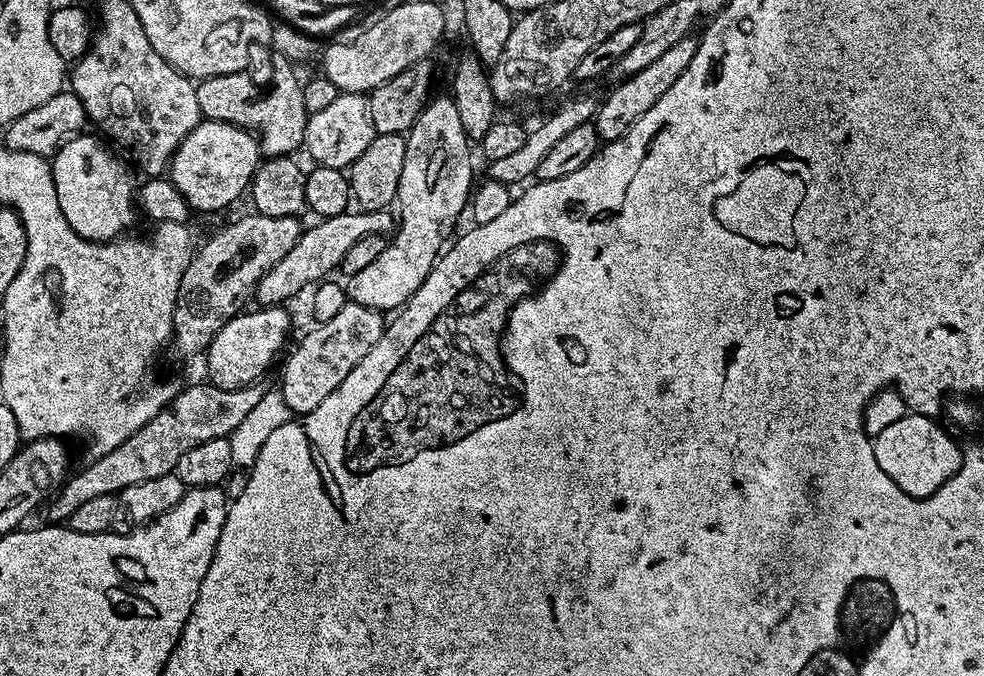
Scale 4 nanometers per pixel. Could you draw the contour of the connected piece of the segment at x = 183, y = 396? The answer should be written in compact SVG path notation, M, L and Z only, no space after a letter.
M211 382L203 383L192 384L189 388L181 387L172 401L158 414L154 414L154 418L150 418L150 422L146 422L146 426L142 426L142 430L130 434L130 438L126 438L126 442L122 442L122 446L95 457L91 461L93 464L88 465L77 476L69 475L64 483L59 485L60 497L56 501L53 499L47 505L47 508L49 507L48 516L52 519L49 521L66 522L70 518L70 514L74 514L74 510L79 510L89 498L102 498L102 494L115 496L116 493L126 490L126 486L134 486L134 482L147 482L149 478L162 478L162 474L175 472L178 462L181 460L182 454L186 454L186 450L190 450L202 442L210 442L210 438L229 436L245 420L249 410L257 405L266 390L265 385L260 382L238 390L222 390Z

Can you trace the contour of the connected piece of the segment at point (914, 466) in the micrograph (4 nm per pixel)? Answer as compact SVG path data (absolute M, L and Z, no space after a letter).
M900 414L897 420L892 420L889 424L885 423L880 431L875 433L872 445L874 446L874 458L878 458L878 466L888 475L899 488L916 500L926 498L934 494L954 474L958 474L960 463L964 460L961 445L956 445L956 440L939 424L939 419L922 416L919 414Z

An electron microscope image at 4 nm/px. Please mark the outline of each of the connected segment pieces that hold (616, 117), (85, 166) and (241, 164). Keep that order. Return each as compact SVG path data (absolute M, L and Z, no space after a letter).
M687 38L670 46L670 50L666 50L666 54L658 58L658 62L650 62L646 70L638 70L638 74L623 77L617 83L620 85L605 100L599 101L594 123L601 141L617 140L626 135L628 127L642 118L642 114L646 114L646 110L650 110L650 106L654 106L654 102L658 102L658 98L662 98L662 94L666 94L666 90L670 90L674 82L678 82L682 70L686 70L686 66L690 66L690 58L694 58L696 45L695 39Z
M77 134L65 139L51 157L54 190L58 194L62 214L66 214L66 220L79 236L107 242L123 237L127 233L124 231L138 217L138 188L135 183L132 185L129 165L99 135L88 135Z
M201 119L190 134L178 146L178 150L172 155L172 163L168 165L167 175L171 182L178 188L178 194L186 198L189 209L196 212L220 212L228 208L240 195L249 191L252 175L256 173L261 163L262 153L257 137L251 131L240 128L237 124L227 124L217 120Z

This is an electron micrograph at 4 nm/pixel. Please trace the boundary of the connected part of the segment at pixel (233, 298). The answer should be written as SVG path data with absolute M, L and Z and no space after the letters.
M259 214L244 216L233 224L225 226L221 232L216 232L204 245L197 247L192 254L192 260L182 274L182 282L178 286L178 298L174 302L174 318L172 319L171 343L184 356L196 356L207 353L212 339L230 322L230 318L239 316L247 300L253 299L258 282L273 268L290 250L294 242L298 242L302 231L301 221L295 216L286 218L270 218Z

